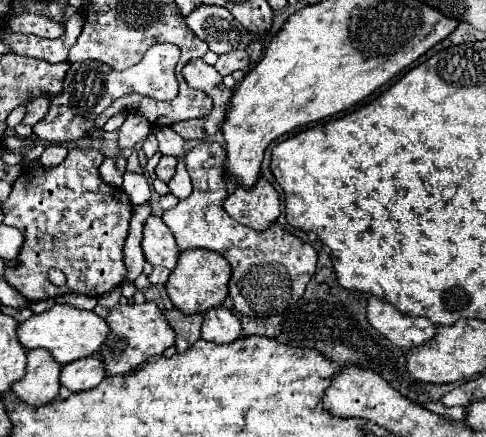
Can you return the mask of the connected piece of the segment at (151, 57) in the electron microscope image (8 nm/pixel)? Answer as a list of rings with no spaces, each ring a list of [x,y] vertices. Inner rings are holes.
[[[154,44],[146,54],[144,60],[132,68],[122,72],[112,70],[110,66],[94,60],[72,64],[66,78],[64,90],[60,96],[50,98],[50,112],[34,126],[34,134],[50,144],[66,144],[78,142],[80,138],[90,136],[94,130],[94,120],[120,96],[136,92],[156,100],[174,100],[178,96],[178,82],[174,76],[174,68],[180,60],[178,48],[174,44]]]

